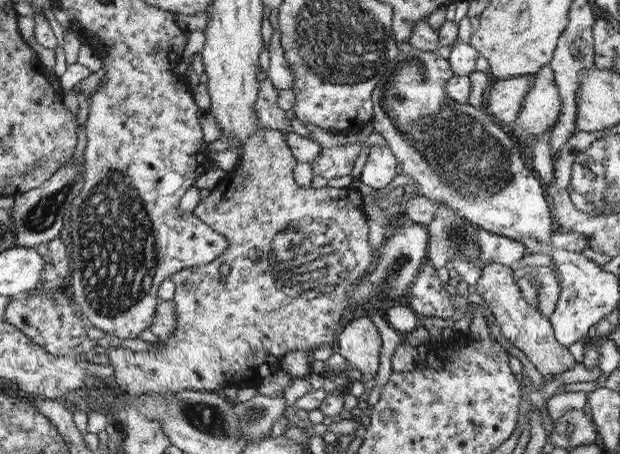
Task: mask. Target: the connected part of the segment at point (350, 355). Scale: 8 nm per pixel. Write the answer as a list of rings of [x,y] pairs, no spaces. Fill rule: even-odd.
[[[356,317],[344,325],[335,350],[371,383],[378,373],[382,340],[370,317]]]

